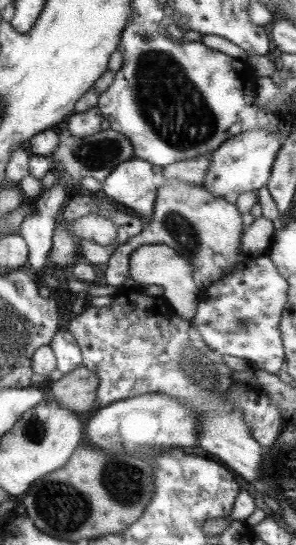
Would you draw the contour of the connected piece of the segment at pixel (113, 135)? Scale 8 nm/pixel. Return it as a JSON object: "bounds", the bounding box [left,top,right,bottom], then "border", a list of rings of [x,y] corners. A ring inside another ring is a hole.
{"bounds":[49,129,132,187],"border":[[[112,129],[100,130],[92,136],[74,137],[74,135],[63,135],[59,140],[59,145],[49,155],[50,171],[52,167],[58,169],[58,164],[64,173],[70,177],[74,187],[80,187],[80,180],[86,176],[92,177],[101,182],[107,173],[112,171],[119,163],[132,159],[132,145],[128,143],[126,137]]]}

